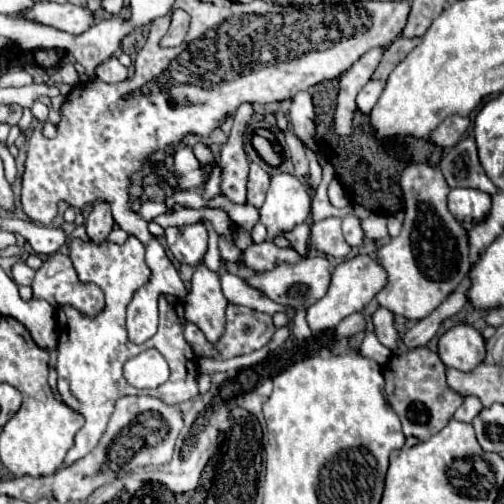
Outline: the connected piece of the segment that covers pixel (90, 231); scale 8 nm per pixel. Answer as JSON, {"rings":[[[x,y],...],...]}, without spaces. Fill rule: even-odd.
{"rings":[[[98,201],[86,219],[86,235],[92,243],[104,243],[108,233],[114,227],[114,219],[110,213],[110,205],[106,201]]]}

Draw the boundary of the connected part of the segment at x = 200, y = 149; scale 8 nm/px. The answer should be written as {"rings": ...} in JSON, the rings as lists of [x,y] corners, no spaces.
{"rings":[[[198,141],[198,143],[194,145],[194,155],[196,155],[196,159],[198,159],[198,163],[200,163],[202,167],[208,165],[208,163],[214,163],[214,161],[216,161],[212,149],[210,149],[204,141]]]}

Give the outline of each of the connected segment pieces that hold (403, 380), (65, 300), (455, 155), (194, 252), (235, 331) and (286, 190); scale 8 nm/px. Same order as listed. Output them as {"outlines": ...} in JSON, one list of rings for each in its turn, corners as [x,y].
{"outlines":[[[[428,347],[408,349],[398,355],[392,355],[382,371],[386,379],[386,399],[390,407],[394,405],[396,415],[402,421],[404,435],[418,437],[420,441],[428,441],[436,435],[448,421],[454,411],[462,405],[462,397],[446,385],[446,367],[440,357]]],[[[54,253],[42,263],[42,267],[36,271],[32,291],[34,291],[36,299],[48,301],[52,307],[70,305],[76,311],[84,313],[86,317],[96,317],[96,313],[100,313],[104,309],[104,293],[102,293],[102,289],[98,285],[92,285],[92,283],[80,283],[78,275],[76,275],[76,271],[72,267],[70,257],[62,255],[62,253]]],[[[472,137],[462,139],[458,145],[444,153],[440,171],[444,173],[444,179],[450,187],[472,187],[488,195],[494,195],[498,191],[478,161],[476,143]]],[[[204,219],[186,227],[168,227],[166,243],[180,263],[196,265],[204,259],[208,247],[208,229]]],[[[230,303],[226,307],[226,333],[214,347],[220,351],[220,359],[232,359],[262,349],[270,343],[274,331],[270,315]]],[[[288,173],[274,175],[270,181],[270,189],[266,193],[266,201],[260,207],[260,223],[268,229],[268,235],[270,237],[284,235],[286,231],[304,223],[308,217],[310,217],[310,195],[308,195],[306,187]]]]}

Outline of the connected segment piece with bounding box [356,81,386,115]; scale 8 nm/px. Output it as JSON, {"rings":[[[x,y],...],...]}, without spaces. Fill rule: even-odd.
{"rings":[[[370,81],[368,85],[364,85],[362,91],[360,91],[358,97],[356,97],[358,111],[362,111],[362,113],[368,115],[368,113],[372,111],[372,107],[376,105],[376,101],[378,101],[378,97],[380,97],[384,85],[386,85],[384,81]]]}

